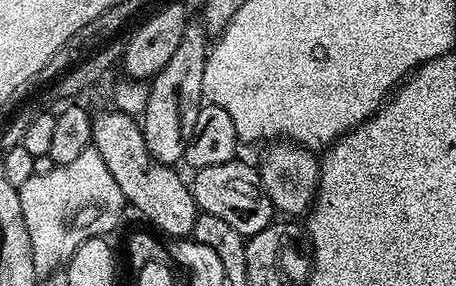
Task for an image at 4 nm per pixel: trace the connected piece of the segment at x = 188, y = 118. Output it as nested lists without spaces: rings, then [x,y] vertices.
[[[185,24],[182,39],[174,55],[170,55],[170,63],[166,63],[166,67],[162,67],[147,86],[148,99],[144,104],[142,128],[146,147],[152,152],[153,161],[159,164],[172,167],[183,162],[186,143],[190,139],[190,131],[194,131],[194,119],[198,119],[202,104],[200,88],[209,48],[210,34],[203,24]]]

